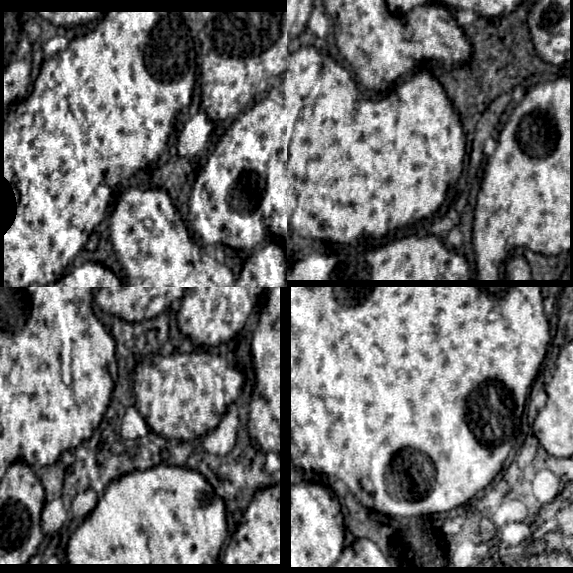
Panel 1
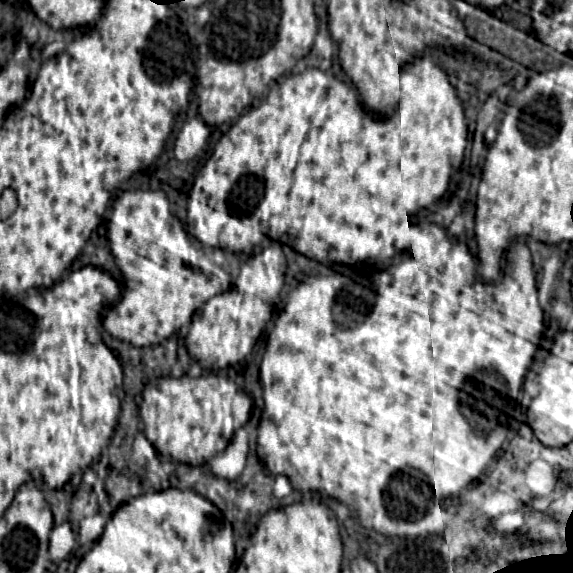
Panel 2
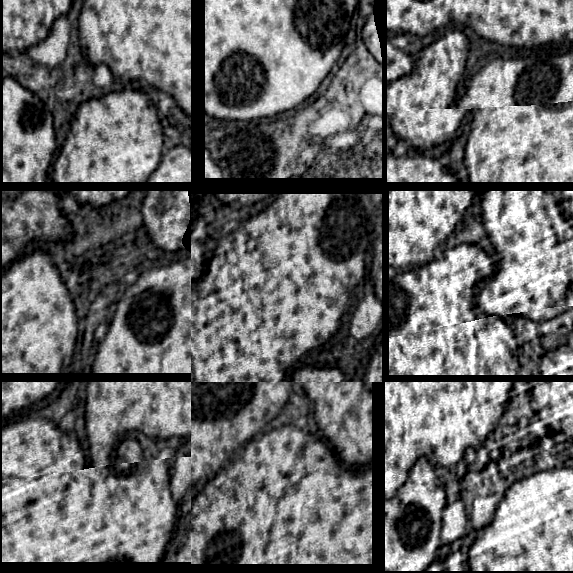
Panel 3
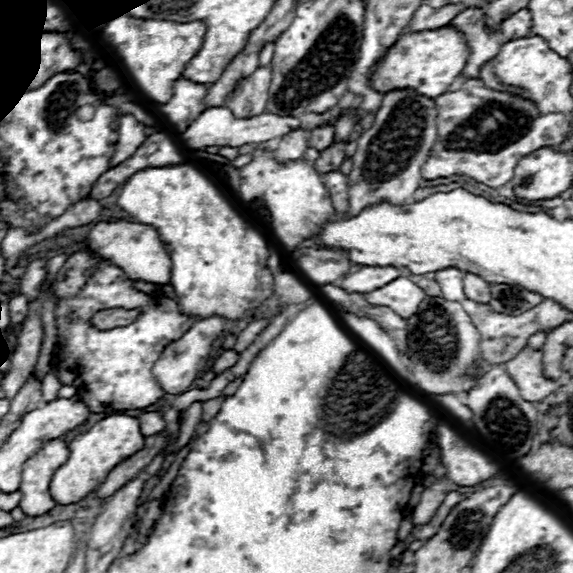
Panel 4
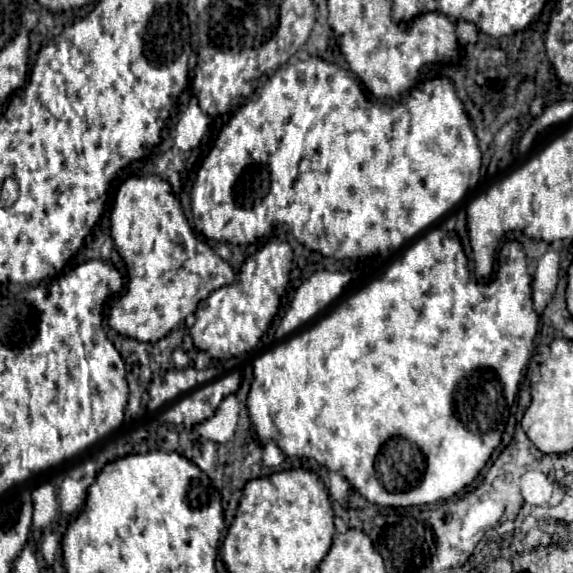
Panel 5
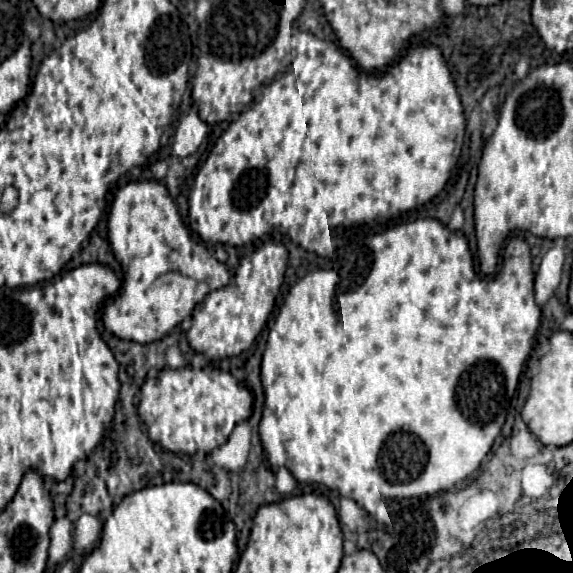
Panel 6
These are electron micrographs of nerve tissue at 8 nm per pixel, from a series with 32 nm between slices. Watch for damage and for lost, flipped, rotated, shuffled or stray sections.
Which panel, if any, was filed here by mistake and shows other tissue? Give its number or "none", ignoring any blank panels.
4

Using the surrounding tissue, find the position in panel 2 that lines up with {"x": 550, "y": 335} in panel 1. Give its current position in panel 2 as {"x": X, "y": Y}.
{"x": 544, "y": 326}

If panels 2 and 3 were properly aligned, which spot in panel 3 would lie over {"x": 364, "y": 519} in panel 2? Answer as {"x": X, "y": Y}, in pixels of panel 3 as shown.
{"x": 185, "y": 110}

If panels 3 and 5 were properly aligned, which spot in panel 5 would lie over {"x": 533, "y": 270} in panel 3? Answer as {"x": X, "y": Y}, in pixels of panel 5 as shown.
{"x": 163, "y": 288}

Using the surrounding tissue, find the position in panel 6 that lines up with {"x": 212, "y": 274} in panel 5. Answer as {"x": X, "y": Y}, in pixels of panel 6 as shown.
{"x": 208, "y": 277}

